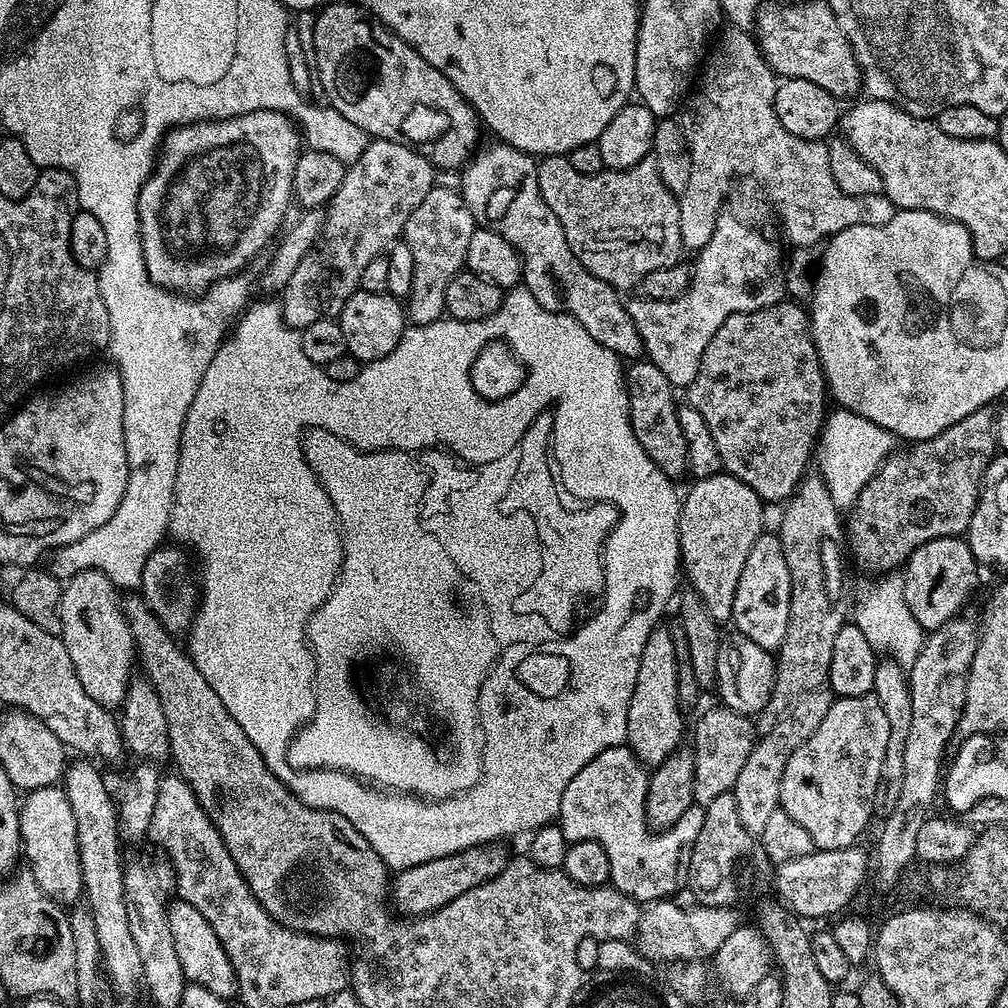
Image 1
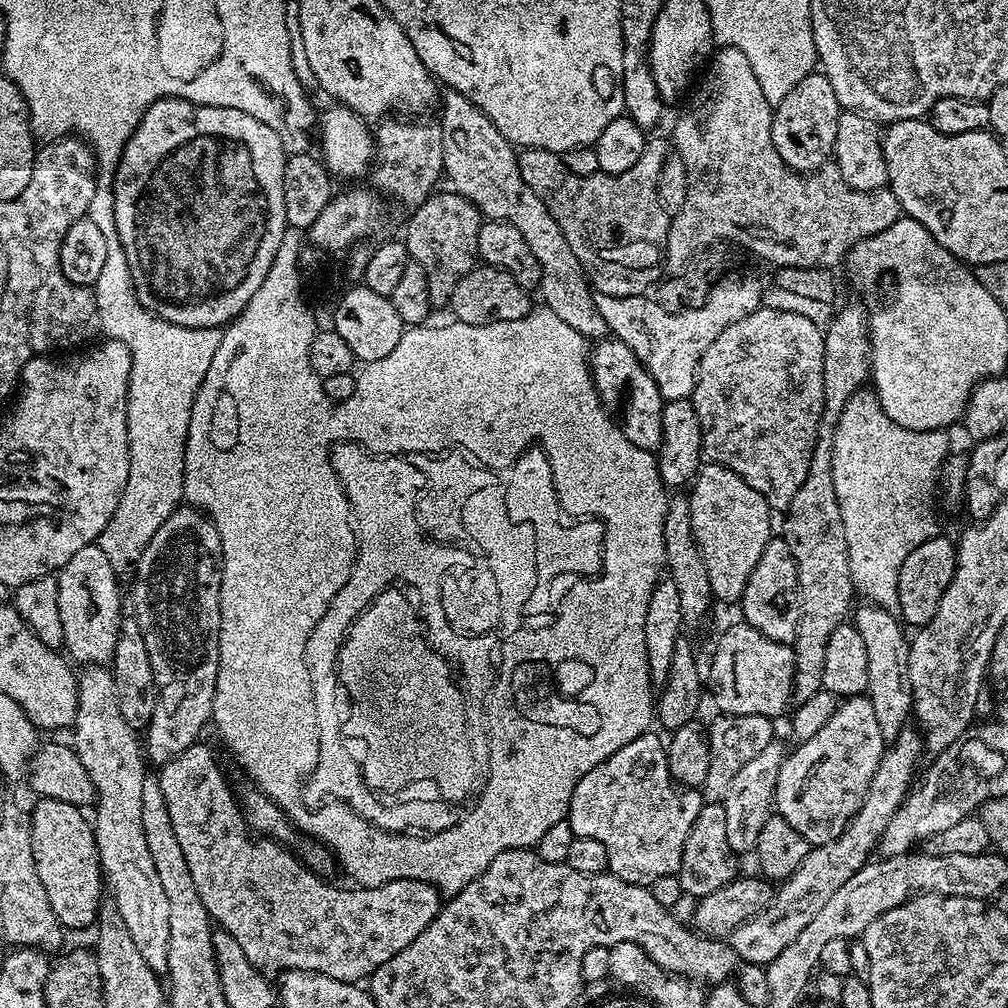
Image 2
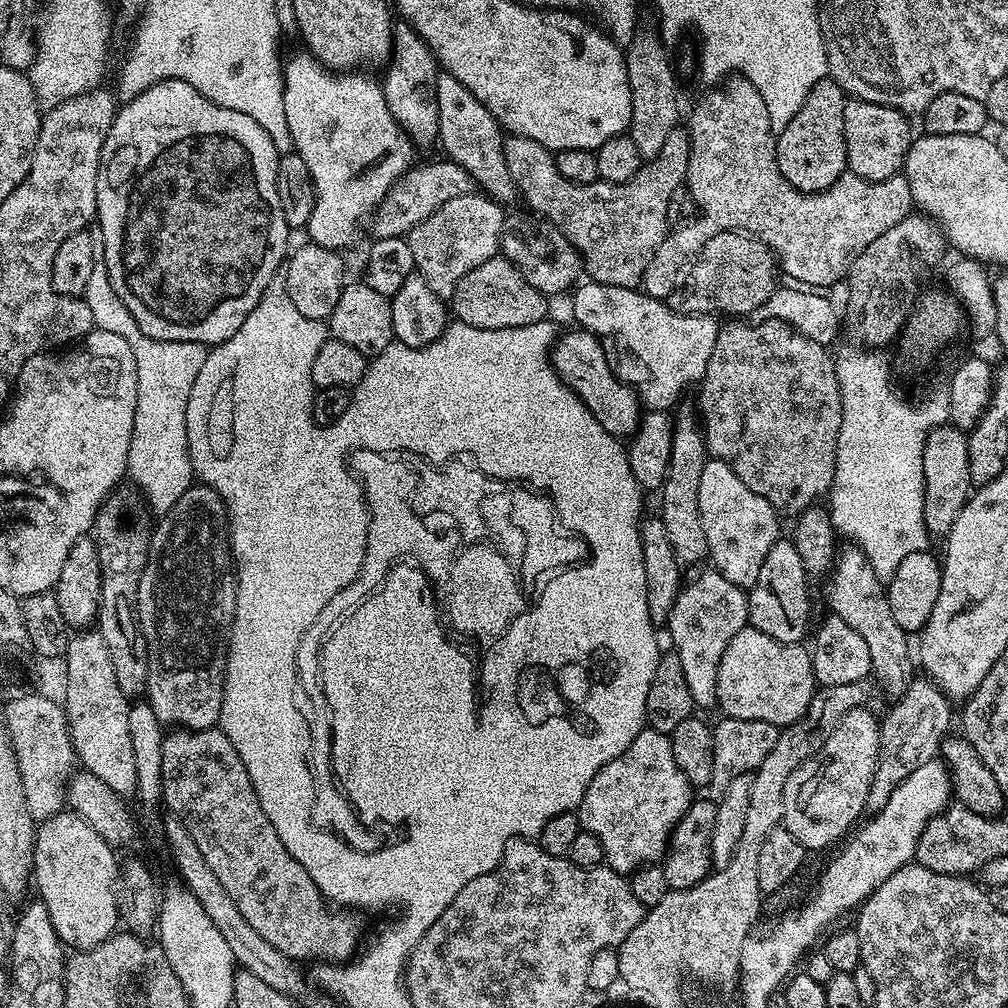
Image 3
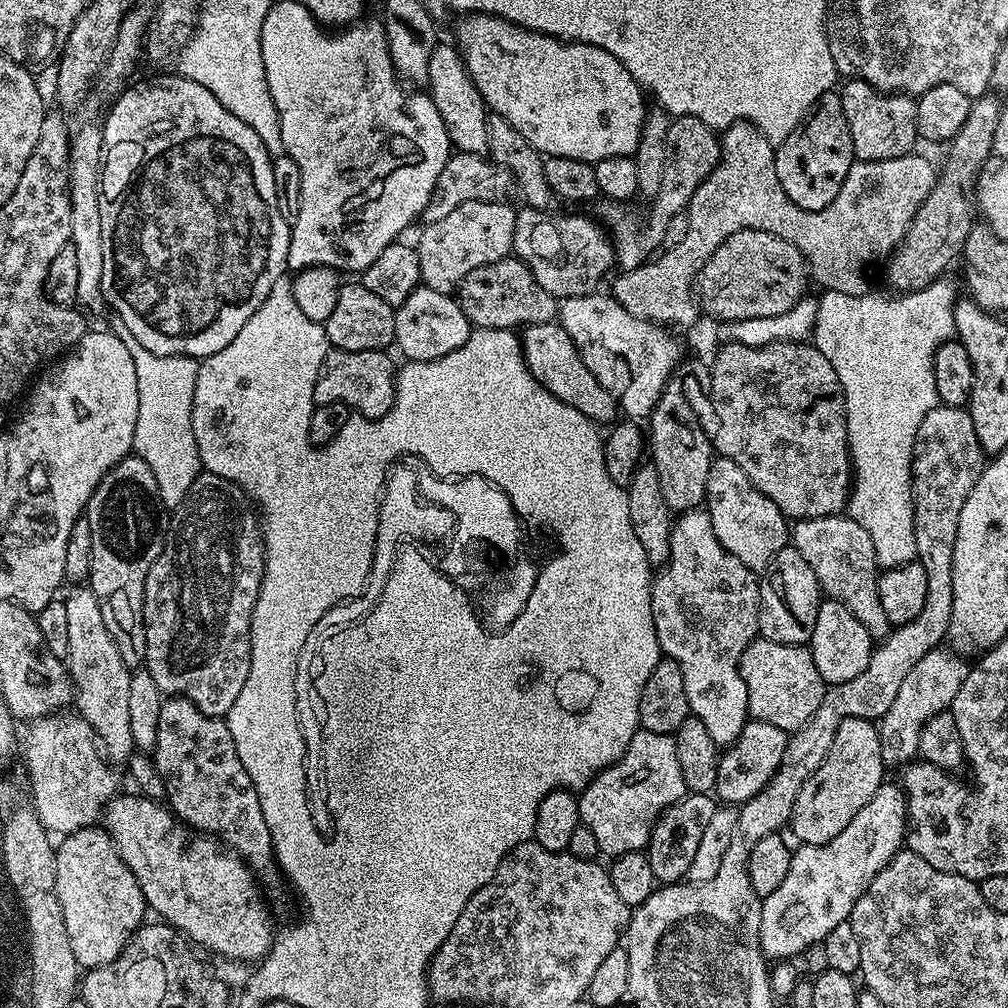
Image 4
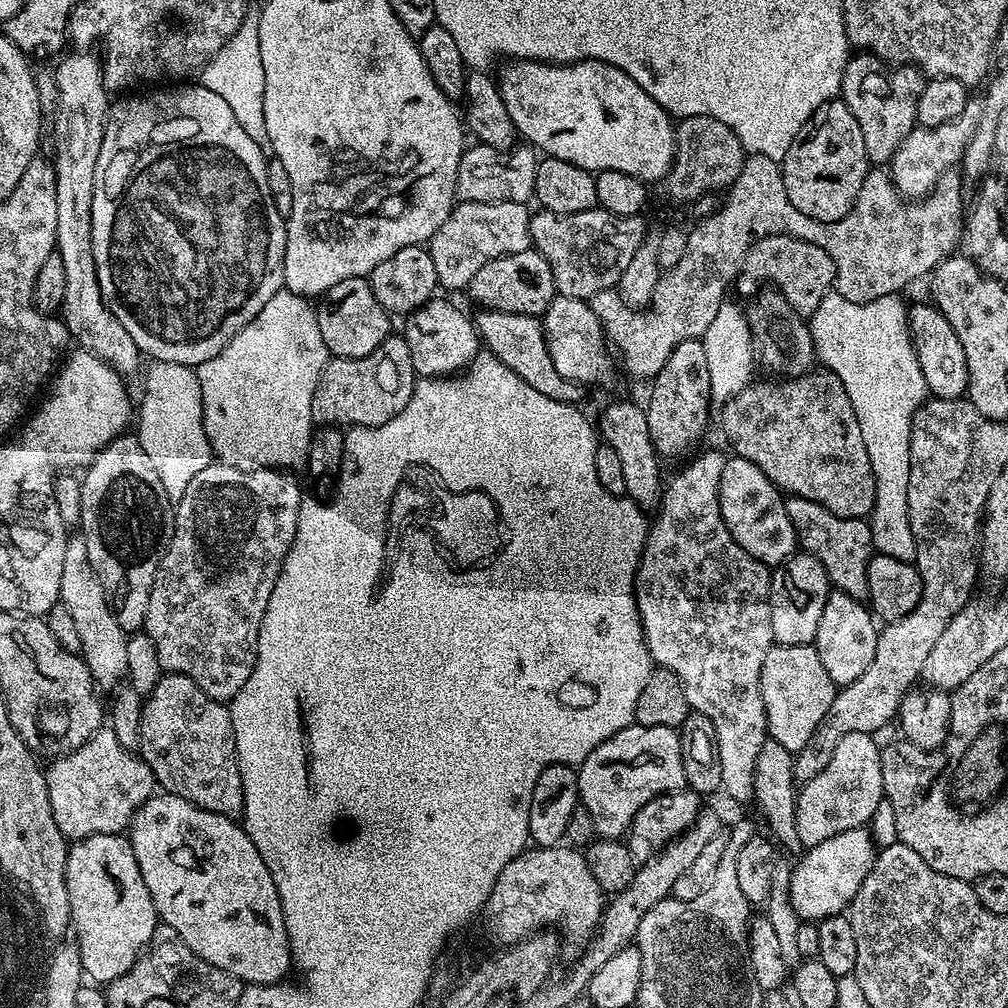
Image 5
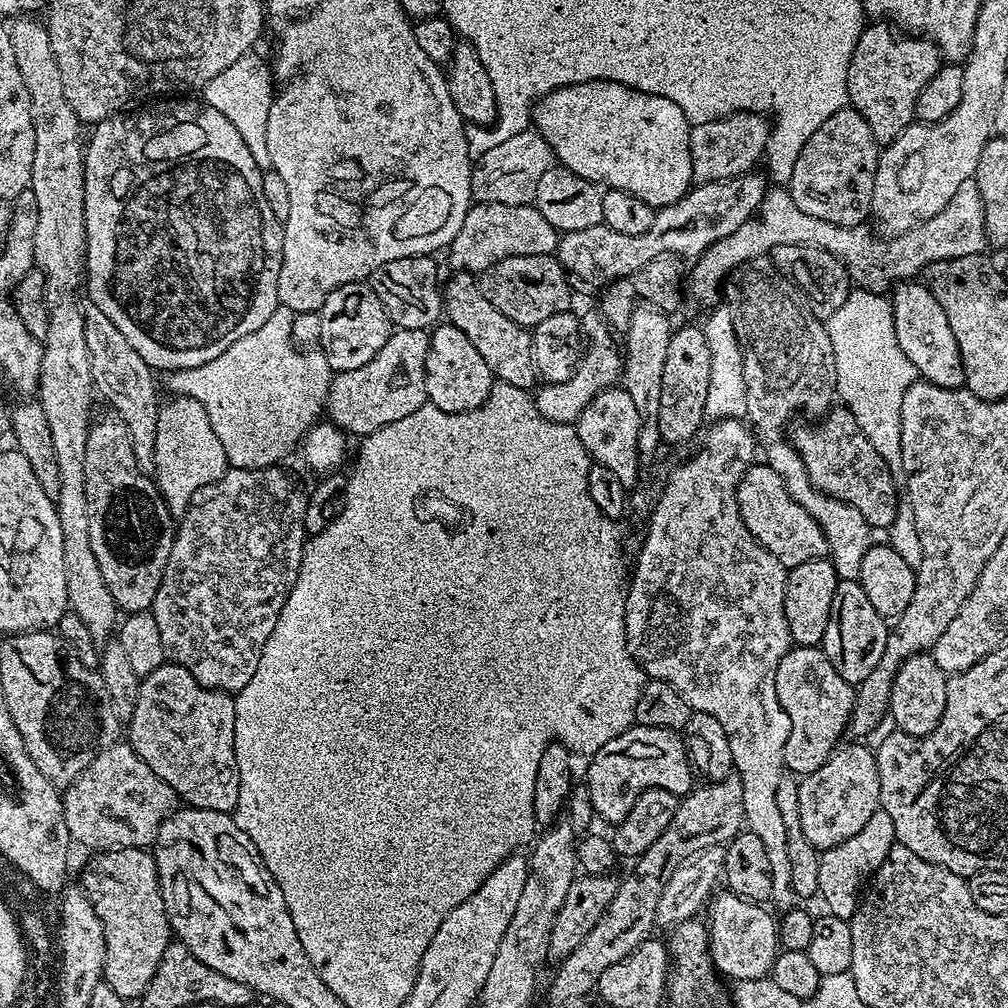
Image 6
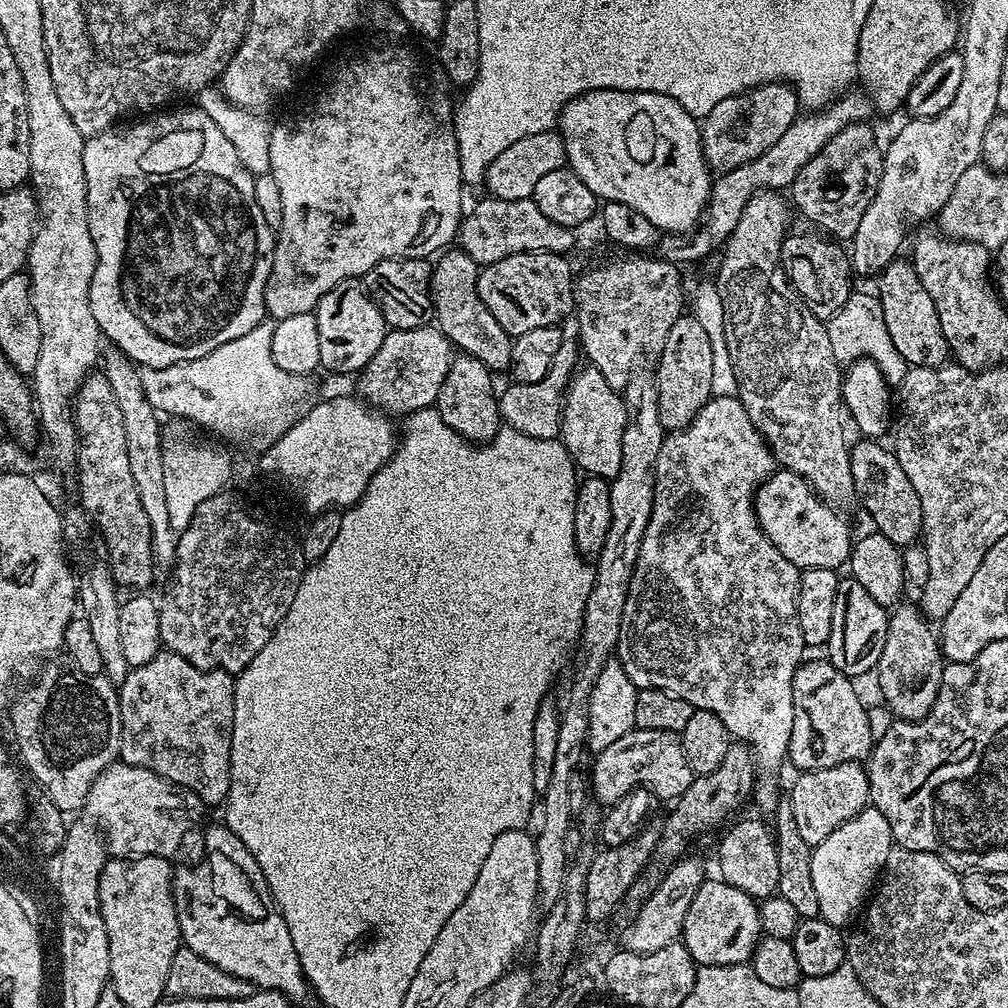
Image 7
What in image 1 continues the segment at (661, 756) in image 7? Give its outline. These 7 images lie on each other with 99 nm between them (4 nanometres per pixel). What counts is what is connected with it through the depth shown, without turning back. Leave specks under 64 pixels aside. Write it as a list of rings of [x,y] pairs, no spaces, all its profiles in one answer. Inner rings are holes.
[[[627,743],[602,750],[598,758],[586,762],[578,774],[566,786],[562,794],[562,806],[558,823],[562,834],[570,842],[593,840],[606,850],[610,858],[610,884],[631,900],[637,902],[655,902],[672,898],[680,888],[685,887],[690,874],[690,858],[694,854],[694,842],[698,842],[698,833],[702,831],[704,805],[694,803],[672,828],[653,830],[648,827],[646,818],[646,796],[648,794],[649,769],[632,753]]]

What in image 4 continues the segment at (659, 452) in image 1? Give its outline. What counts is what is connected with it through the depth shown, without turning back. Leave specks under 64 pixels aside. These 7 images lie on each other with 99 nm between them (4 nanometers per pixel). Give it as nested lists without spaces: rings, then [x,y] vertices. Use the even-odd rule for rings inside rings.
[[[559,322],[527,325],[522,332],[522,347],[528,369],[543,388],[553,392],[562,402],[574,406],[574,410],[578,410],[593,422],[612,422],[617,419],[616,397],[610,394],[610,390],[606,390],[606,386],[602,386],[602,382],[598,382],[598,378],[594,378],[594,374],[590,374],[590,366],[586,366],[575,342]]]

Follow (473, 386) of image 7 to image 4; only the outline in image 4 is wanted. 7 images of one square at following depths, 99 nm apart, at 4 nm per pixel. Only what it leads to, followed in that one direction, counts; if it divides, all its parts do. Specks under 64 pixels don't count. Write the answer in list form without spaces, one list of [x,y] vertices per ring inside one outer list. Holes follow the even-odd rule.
[[[423,286],[415,288],[410,298],[406,298],[406,302],[398,305],[395,313],[394,334],[396,338],[394,344],[395,347],[400,347],[401,354],[408,360],[442,358],[458,350],[458,346],[466,342],[466,338],[474,327],[460,309],[460,301],[455,295],[430,290]]]

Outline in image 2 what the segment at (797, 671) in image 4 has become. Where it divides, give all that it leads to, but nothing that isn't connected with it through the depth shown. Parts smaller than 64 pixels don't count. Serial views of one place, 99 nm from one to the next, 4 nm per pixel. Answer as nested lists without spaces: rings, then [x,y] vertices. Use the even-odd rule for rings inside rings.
[[[732,624],[716,640],[712,665],[706,668],[706,684],[712,700],[726,716],[758,714],[779,718],[792,704],[792,683],[796,677],[796,654],[792,644],[774,642],[754,626]]]

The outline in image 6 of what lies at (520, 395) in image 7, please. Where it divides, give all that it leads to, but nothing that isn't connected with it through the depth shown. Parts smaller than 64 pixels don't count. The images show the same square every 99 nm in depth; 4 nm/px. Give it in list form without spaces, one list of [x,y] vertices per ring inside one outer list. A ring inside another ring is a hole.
[[[573,291],[571,296],[571,306],[569,311],[580,320],[581,335],[586,337],[590,346],[585,347],[581,360],[577,364],[576,371],[571,378],[563,380],[561,383],[545,383],[539,392],[535,393],[534,399],[539,408],[539,412],[547,416],[550,420],[557,420],[559,424],[575,425],[579,420],[582,410],[586,408],[590,401],[598,393],[604,392],[607,388],[617,387],[624,378],[625,357],[621,347],[617,346],[612,333],[613,329],[608,320],[602,316],[601,311],[597,308],[587,309],[584,304],[585,293],[583,291]],[[604,354],[604,355],[603,355]],[[605,362],[605,363],[604,363]],[[604,363],[599,372],[598,364]]]

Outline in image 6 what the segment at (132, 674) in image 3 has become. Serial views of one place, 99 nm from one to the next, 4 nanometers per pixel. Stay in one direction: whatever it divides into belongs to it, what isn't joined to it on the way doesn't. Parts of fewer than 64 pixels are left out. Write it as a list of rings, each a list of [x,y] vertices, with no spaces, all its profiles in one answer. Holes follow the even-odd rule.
[[[107,414],[88,429],[86,442],[86,514],[90,514],[90,550],[98,558],[98,570],[106,578],[106,586],[121,613],[147,612],[158,594],[166,562],[170,558],[177,525],[172,511],[166,506],[155,479],[141,468],[135,458],[128,427],[121,416]]]

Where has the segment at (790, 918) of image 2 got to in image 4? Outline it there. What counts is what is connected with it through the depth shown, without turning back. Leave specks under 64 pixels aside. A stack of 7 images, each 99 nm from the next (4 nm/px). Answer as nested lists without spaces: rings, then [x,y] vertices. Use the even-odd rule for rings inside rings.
[[[943,647],[935,648],[934,651],[918,658],[918,662],[914,662],[910,674],[906,674],[906,678],[902,681],[890,710],[886,710],[886,714],[880,717],[878,727],[885,765],[903,766],[915,761],[920,751],[922,726],[926,726],[926,722],[930,722],[930,718],[934,718],[939,712],[951,709],[954,694],[958,694],[970,664],[969,661],[964,661],[967,659],[963,655],[955,651],[944,651]]]

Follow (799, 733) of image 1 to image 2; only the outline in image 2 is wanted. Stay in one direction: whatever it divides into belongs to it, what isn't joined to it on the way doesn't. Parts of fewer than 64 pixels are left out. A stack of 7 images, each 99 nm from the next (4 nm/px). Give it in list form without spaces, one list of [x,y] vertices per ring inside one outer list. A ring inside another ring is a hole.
[[[773,738],[766,750],[761,750],[751,762],[742,766],[742,770],[738,770],[738,774],[734,774],[734,782],[730,782],[730,790],[726,790],[726,798],[722,802],[726,810],[726,842],[730,842],[733,852],[751,853],[755,849],[766,818],[773,815],[778,774],[788,754],[789,749],[783,748],[780,740]]]

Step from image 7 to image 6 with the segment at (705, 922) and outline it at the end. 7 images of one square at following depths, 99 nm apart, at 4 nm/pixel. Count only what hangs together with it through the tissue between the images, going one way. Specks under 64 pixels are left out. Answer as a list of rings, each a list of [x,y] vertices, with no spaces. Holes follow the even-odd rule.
[[[727,890],[711,897],[711,908],[712,913],[706,916],[708,943],[719,973],[726,978],[729,976],[732,982],[767,977],[781,951],[777,917],[772,917],[763,903],[744,900]]]

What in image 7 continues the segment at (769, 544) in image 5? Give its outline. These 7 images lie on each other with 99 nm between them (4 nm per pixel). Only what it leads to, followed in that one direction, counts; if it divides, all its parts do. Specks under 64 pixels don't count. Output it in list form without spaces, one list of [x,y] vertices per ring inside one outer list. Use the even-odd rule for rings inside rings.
[[[777,470],[771,476],[762,481],[760,488],[756,491],[756,517],[760,523],[760,529],[778,546],[778,554],[801,570],[805,568],[831,568],[839,569],[839,564],[847,565],[852,554],[854,535],[852,528],[839,516],[837,509],[821,500],[812,487],[804,481],[804,477],[787,470]]]

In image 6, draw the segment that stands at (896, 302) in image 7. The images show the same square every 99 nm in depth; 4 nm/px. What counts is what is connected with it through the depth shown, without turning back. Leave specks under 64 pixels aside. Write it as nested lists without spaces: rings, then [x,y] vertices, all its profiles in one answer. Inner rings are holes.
[[[901,282],[890,292],[899,345],[923,379],[943,388],[963,388],[965,387],[964,362],[958,342],[954,338],[954,330],[950,330],[946,310],[942,310],[938,298],[934,298],[927,283],[916,283],[920,282]]]

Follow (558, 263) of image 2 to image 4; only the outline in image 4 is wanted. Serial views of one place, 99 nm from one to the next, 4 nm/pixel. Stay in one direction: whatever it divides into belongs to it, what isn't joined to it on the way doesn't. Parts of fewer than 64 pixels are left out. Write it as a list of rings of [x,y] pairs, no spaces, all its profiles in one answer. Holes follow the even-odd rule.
[[[438,42],[430,54],[430,70],[426,91],[431,96],[434,106],[446,122],[446,130],[452,139],[453,149],[457,152],[484,154],[488,152],[488,118],[489,109],[484,103],[474,78],[470,78],[468,68],[464,65],[464,56],[455,43]]]

